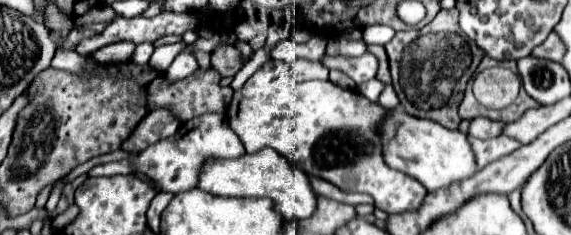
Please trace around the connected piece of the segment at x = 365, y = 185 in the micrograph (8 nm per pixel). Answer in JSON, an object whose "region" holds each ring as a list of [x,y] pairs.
{"region":[[[262,65],[246,85],[234,93],[234,99],[228,107],[228,125],[240,137],[246,153],[254,153],[262,147],[272,147],[276,153],[286,157],[290,163],[302,171],[322,177],[334,183],[346,193],[368,193],[374,197],[376,207],[386,213],[402,213],[418,209],[426,197],[426,189],[418,179],[386,167],[382,161],[382,147],[378,137],[378,123],[386,115],[386,109],[378,103],[370,103],[356,91],[342,89],[332,81],[306,81],[296,83],[286,79],[284,65]]]}

